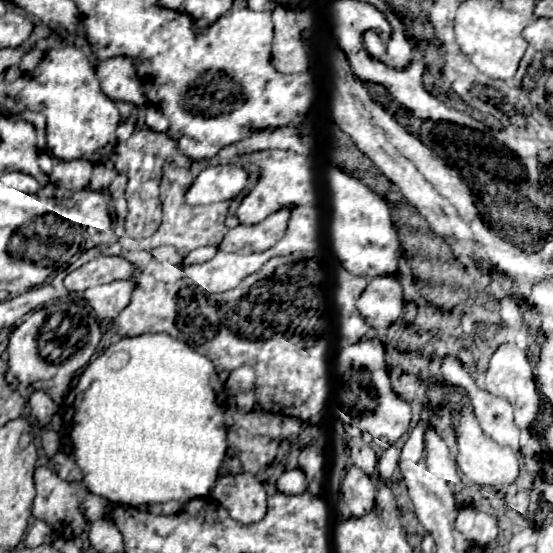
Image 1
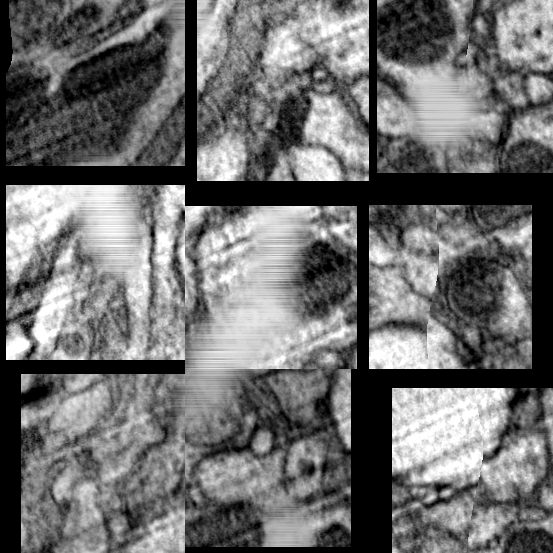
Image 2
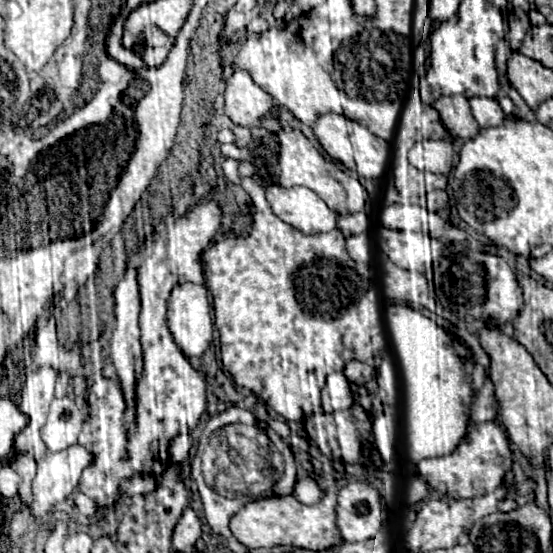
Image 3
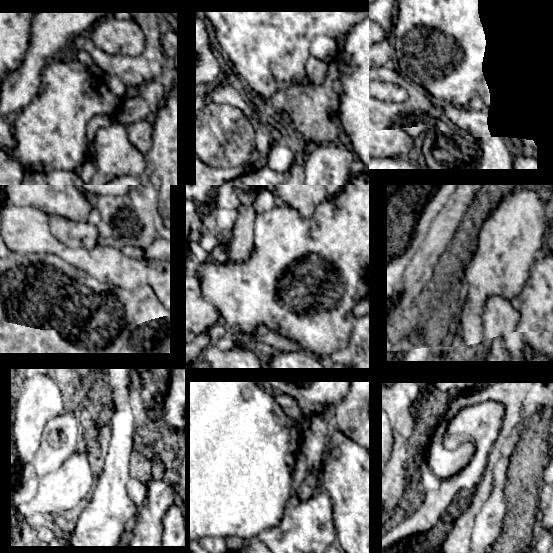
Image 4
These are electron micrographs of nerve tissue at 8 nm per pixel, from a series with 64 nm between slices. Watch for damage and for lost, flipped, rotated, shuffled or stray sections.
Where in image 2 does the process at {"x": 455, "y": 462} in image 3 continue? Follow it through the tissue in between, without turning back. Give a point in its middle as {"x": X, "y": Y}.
{"x": 512, "y": 476}

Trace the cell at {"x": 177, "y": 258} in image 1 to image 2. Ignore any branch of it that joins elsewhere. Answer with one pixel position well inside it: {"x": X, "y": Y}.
{"x": 417, "y": 237}

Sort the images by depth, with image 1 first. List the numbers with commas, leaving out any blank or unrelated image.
1, 4, 2, 3

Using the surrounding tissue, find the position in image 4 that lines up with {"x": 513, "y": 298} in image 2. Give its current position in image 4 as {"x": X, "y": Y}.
{"x": 488, "y": 147}

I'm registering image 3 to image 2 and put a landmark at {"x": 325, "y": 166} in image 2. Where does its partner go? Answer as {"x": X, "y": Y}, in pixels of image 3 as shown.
{"x": 311, "y": 207}

